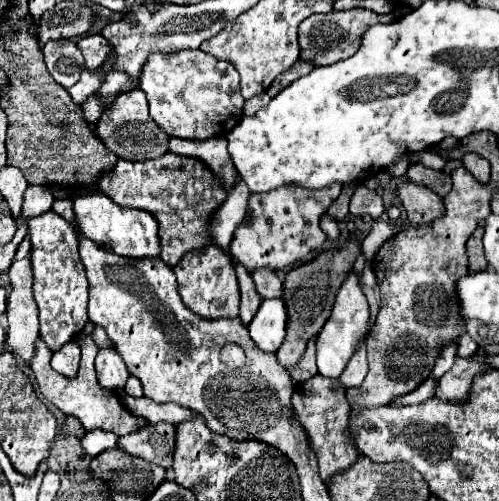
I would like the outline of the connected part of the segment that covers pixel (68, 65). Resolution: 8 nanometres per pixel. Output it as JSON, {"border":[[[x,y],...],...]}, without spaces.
{"border":[[[46,43],[42,47],[48,73],[54,77],[56,83],[60,83],[64,89],[70,89],[84,69],[84,57],[76,43]]]}

